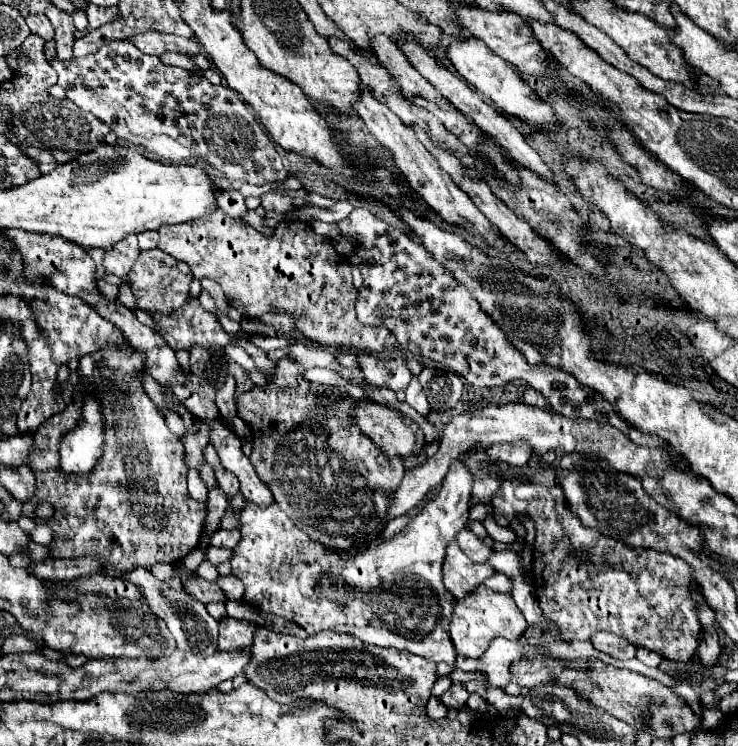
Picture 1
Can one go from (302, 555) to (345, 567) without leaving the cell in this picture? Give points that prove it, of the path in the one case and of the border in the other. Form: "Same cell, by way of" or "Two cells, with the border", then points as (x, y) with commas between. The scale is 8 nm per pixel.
Same cell, by way of (322, 558)

